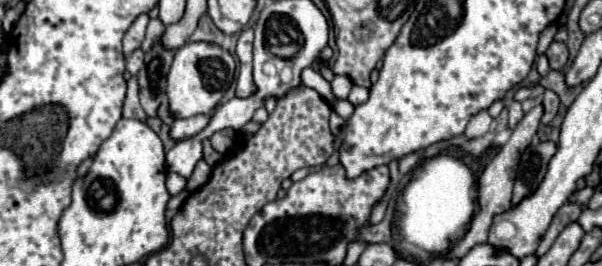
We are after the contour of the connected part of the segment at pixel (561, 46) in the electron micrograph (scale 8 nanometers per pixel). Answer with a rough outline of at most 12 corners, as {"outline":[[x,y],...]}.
{"outline":[[554,40],[548,46],[550,68],[560,70],[566,64],[568,48]]}

